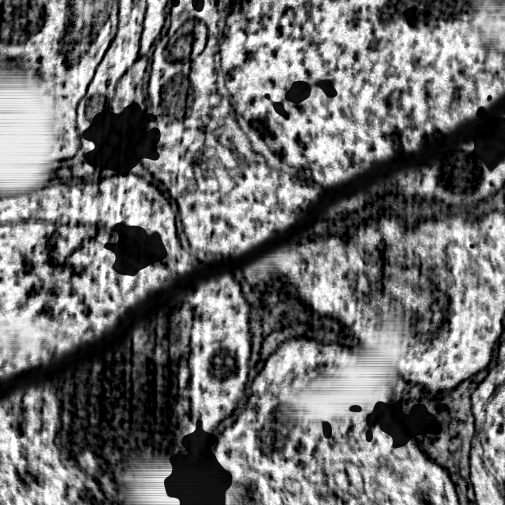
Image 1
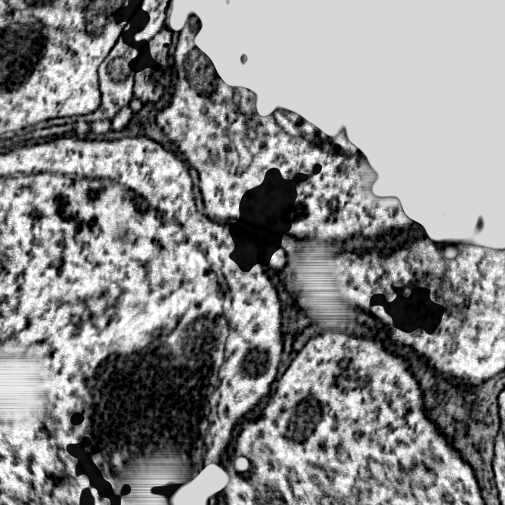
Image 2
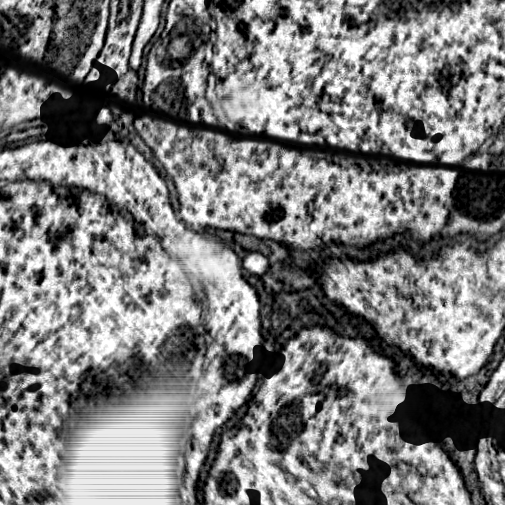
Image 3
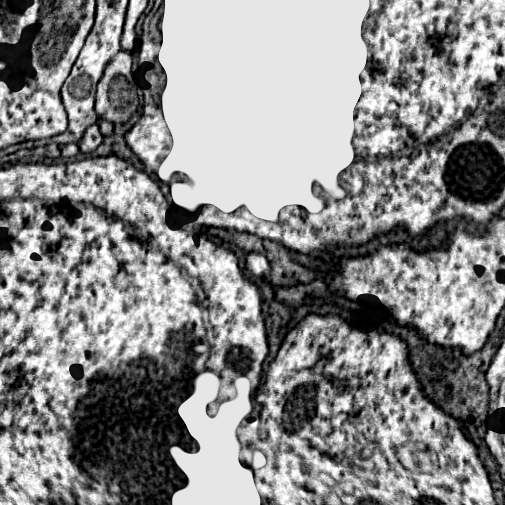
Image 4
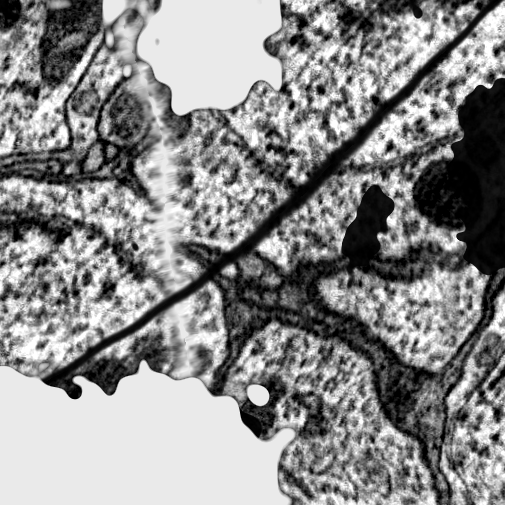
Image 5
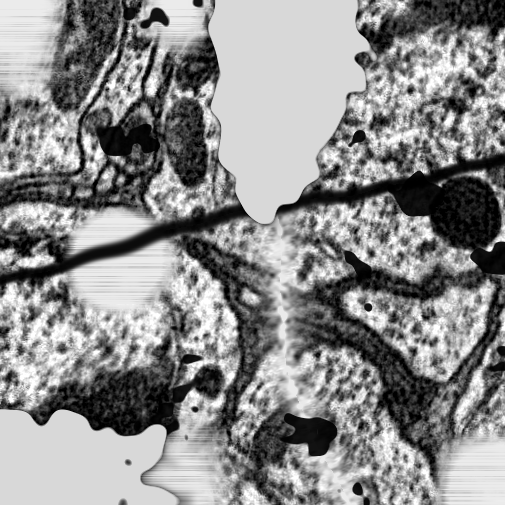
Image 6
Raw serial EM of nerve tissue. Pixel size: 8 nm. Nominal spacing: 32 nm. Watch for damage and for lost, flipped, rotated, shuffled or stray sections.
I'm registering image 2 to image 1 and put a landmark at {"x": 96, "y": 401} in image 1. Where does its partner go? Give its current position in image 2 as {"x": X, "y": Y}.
{"x": 129, "y": 404}

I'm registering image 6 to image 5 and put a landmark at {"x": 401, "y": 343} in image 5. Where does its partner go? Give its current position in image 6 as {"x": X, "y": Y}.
{"x": 409, "y": 355}

